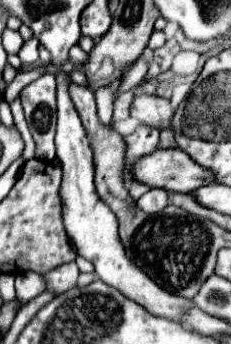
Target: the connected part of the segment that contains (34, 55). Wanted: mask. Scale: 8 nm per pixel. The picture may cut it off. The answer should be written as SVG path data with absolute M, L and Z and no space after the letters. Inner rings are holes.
M34 37L22 45L22 49L20 49L20 53L18 53L22 65L34 65L34 63L38 61L38 45L40 45L40 43L38 43Z

